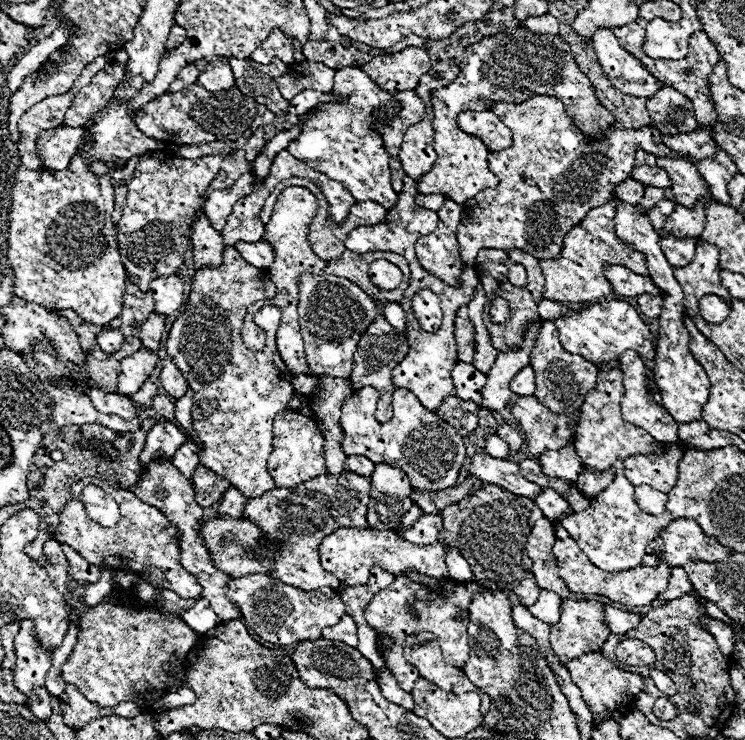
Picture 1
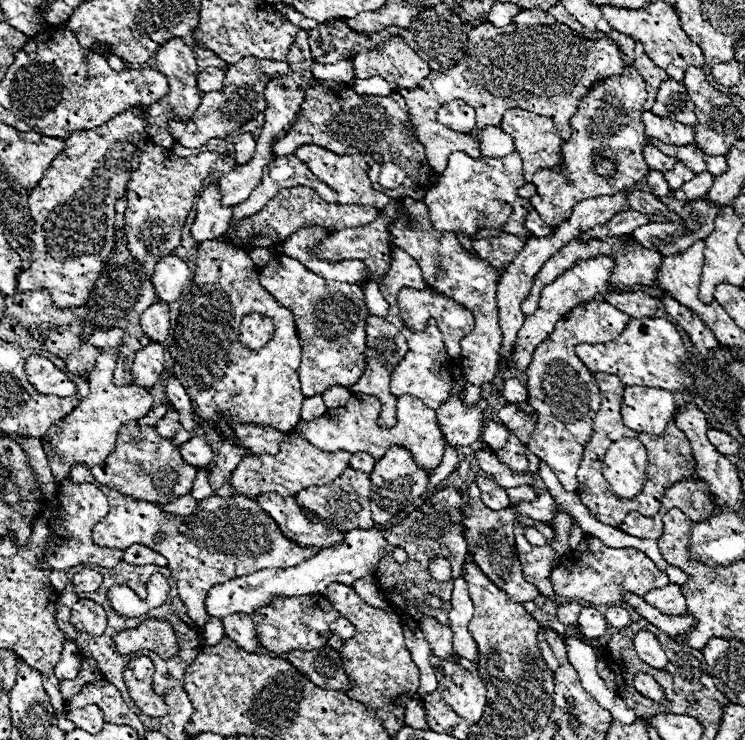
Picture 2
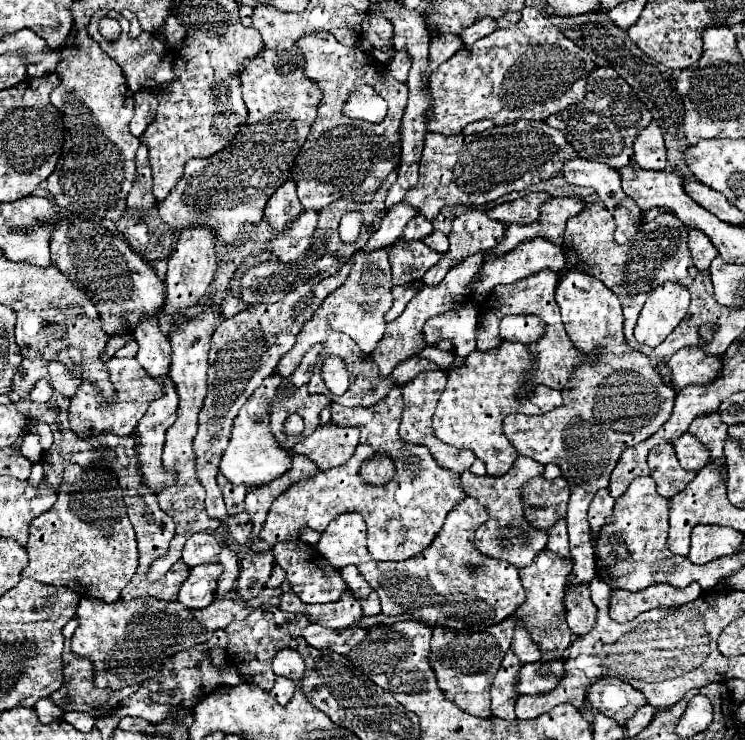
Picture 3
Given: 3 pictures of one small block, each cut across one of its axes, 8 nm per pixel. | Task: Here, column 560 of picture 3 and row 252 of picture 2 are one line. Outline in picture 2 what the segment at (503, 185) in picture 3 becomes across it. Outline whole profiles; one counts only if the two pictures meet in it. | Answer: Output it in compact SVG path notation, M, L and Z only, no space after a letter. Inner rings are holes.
M148 142L140 154L140 168L132 172L130 182L126 184L126 238L130 252L146 268L146 274L152 276L154 266L164 254L170 254L180 244L180 234L188 212L196 204L196 196L204 186L206 176L210 174L214 162L220 158L216 152L200 152L190 158L180 158L166 148Z

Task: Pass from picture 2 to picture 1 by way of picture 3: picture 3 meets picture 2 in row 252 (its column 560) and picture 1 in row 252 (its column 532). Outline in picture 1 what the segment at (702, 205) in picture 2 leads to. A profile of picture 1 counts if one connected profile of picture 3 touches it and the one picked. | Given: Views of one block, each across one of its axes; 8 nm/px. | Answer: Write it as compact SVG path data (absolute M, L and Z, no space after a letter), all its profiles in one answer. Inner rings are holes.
M660 234L660 248L662 248L662 252L666 254L666 260L672 266L688 266L692 262L692 258L694 258L696 242L698 240Z

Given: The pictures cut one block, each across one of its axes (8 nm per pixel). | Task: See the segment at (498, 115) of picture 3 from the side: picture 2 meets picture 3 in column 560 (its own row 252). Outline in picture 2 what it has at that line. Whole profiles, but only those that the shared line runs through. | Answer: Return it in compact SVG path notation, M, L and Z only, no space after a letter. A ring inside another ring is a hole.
M132 108L102 126L74 132L38 186L28 192L34 222L30 234L32 256L18 274L18 292L46 288L58 308L78 306L88 300L102 262L114 246L114 204L122 198L130 174L138 168L142 146L148 142L142 112L144 108Z

